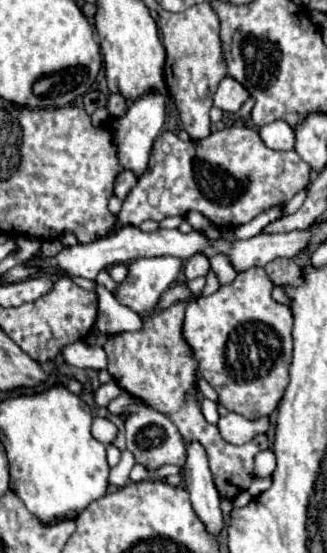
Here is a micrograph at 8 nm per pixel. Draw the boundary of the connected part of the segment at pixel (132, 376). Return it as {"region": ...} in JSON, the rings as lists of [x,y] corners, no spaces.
{"region":[[[196,277],[194,281],[186,281],[186,287],[190,289],[190,299],[170,305],[168,309],[150,313],[144,317],[144,327],[134,333],[118,333],[108,337],[104,343],[104,351],[108,357],[108,373],[112,379],[132,397],[138,397],[146,401],[152,409],[164,413],[172,423],[176,423],[178,431],[182,433],[184,441],[198,441],[204,445],[210,471],[214,475],[216,489],[222,499],[232,501],[240,491],[246,491],[254,479],[254,457],[256,453],[270,447],[268,437],[264,433],[256,435],[252,441],[244,445],[232,445],[226,443],[216,425],[210,425],[196,403],[196,383],[198,383],[198,361],[192,355],[190,345],[186,345],[186,339],[182,337],[182,317],[188,303],[196,301],[202,295],[202,289],[206,285],[204,277]]]}

